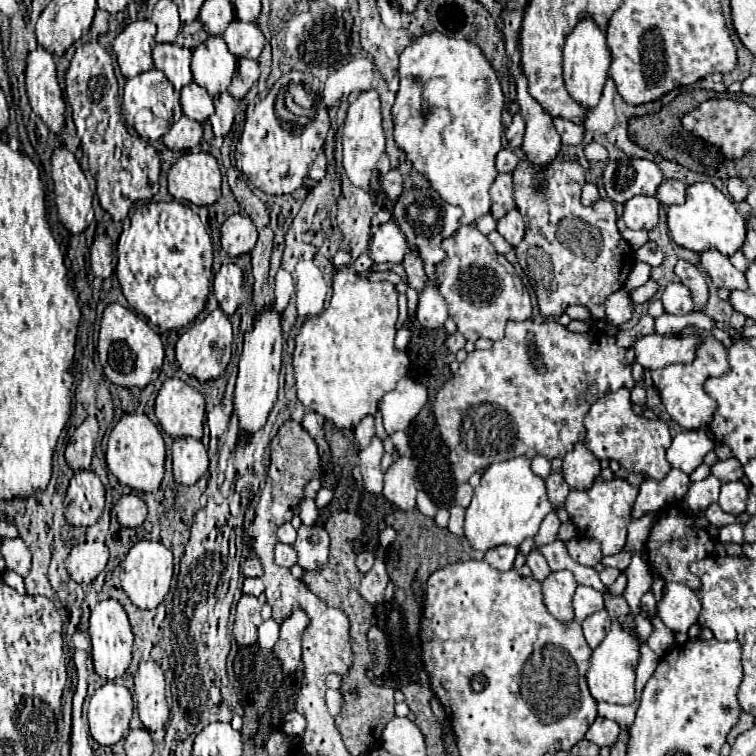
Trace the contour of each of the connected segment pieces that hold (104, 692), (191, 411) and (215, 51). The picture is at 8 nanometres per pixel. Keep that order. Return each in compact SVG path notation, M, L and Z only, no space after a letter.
M106 682L96 688L88 704L90 734L100 746L116 744L126 732L132 718L132 694L124 684Z
M170 378L162 384L156 398L156 418L168 436L192 436L200 440L204 416L206 402L196 388L180 378Z
M210 36L192 56L194 82L206 88L212 96L224 92L236 72L236 56L228 50L222 36Z

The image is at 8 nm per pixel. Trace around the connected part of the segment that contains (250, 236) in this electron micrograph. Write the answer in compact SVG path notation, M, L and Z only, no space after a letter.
M232 214L220 228L222 234L222 248L230 256L248 254L258 240L258 232L254 222L246 214Z

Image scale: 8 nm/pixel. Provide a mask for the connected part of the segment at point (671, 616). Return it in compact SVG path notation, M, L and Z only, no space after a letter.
M668 584L662 600L658 604L658 616L662 622L674 630L686 634L692 624L698 622L700 600L698 596L684 584Z

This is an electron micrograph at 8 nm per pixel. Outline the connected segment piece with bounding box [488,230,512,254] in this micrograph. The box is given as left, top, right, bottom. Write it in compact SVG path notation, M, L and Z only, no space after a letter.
M494 230L494 232L490 232L488 234L488 240L494 244L494 248L496 248L496 252L500 252L500 254L506 254L506 252L510 252L512 250L512 246Z

